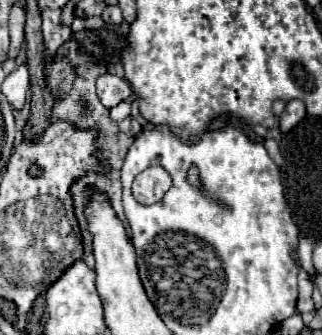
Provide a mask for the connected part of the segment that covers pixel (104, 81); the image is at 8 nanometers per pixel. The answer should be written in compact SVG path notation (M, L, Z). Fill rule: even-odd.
M105 73L97 79L97 95L107 109L113 109L121 101L129 99L131 93L133 93L131 85L125 79L119 79L111 73Z

